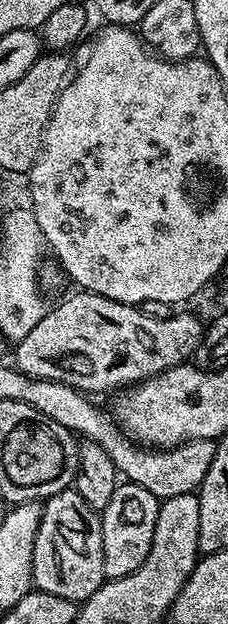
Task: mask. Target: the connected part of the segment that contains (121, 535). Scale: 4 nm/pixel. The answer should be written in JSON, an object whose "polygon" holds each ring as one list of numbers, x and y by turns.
{"polygon":[[128,481,118,482,115,494,111,501,107,501,105,510,100,512,101,532,103,533,103,565,105,566,106,580,127,577,147,561,147,553,151,553,151,541,155,537,155,521,159,521,160,502,143,485,135,485]]}

